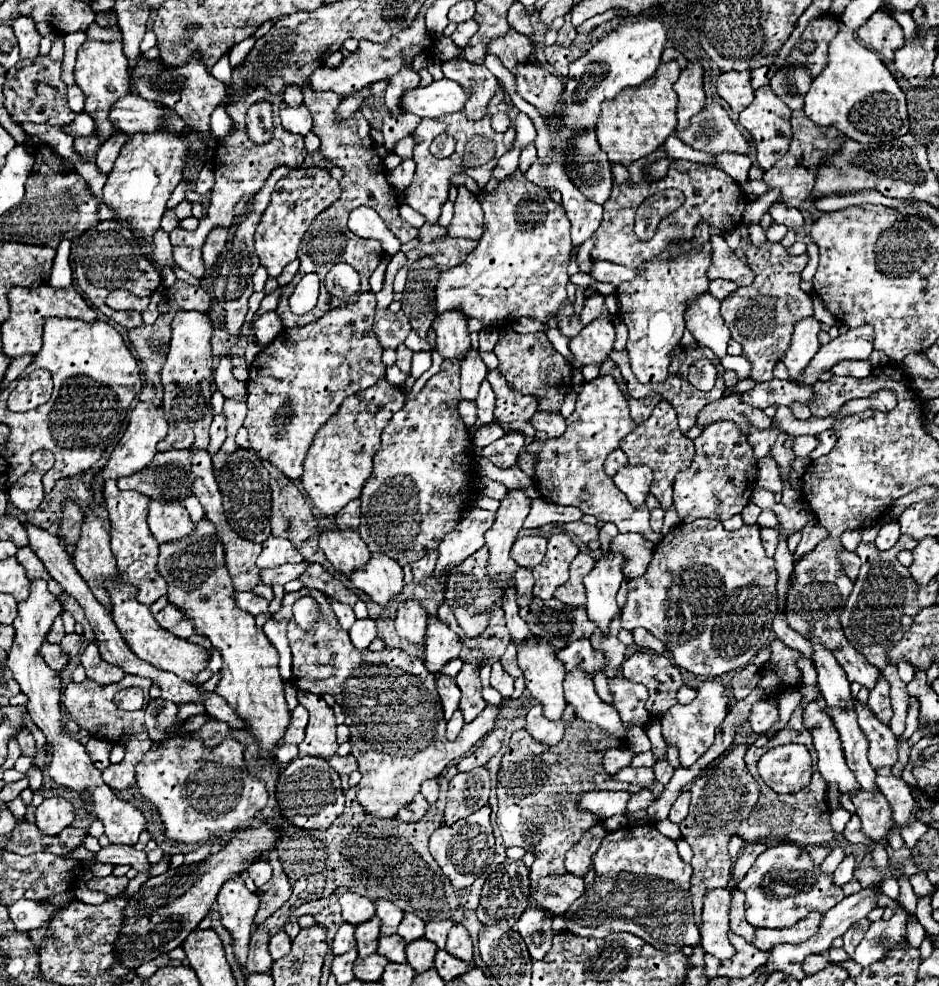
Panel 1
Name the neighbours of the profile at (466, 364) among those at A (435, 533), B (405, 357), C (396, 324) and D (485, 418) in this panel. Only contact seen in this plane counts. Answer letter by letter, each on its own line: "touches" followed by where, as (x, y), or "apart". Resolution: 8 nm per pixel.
A: touches (460, 381)
B: apart
C: apart
D: touches (479, 389)

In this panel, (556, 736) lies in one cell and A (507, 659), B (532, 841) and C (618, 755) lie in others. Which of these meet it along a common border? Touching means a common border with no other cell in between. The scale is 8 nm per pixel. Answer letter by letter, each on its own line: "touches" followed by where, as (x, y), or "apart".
A: apart
B: touches (544, 742)
C: apart

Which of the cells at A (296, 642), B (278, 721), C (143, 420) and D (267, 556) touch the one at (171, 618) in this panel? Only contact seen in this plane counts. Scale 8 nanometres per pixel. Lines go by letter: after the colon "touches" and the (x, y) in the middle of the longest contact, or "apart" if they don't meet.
A: apart
B: touches (184, 615)
C: apart
D: apart

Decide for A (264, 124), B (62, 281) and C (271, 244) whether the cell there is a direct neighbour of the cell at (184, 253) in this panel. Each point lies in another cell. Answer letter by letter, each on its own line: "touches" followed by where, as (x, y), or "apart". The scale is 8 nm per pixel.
A: apart
B: apart
C: apart

